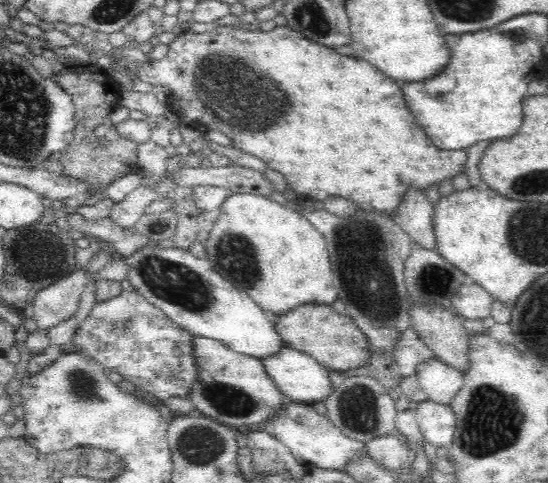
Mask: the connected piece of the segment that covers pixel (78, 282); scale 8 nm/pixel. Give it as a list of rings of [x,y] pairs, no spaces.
[[[77,266],[75,272],[71,272],[69,276],[61,278],[52,286],[39,290],[32,300],[33,317],[38,328],[49,330],[57,326],[59,322],[73,316],[77,312],[81,295],[89,283],[88,278],[89,274]]]

